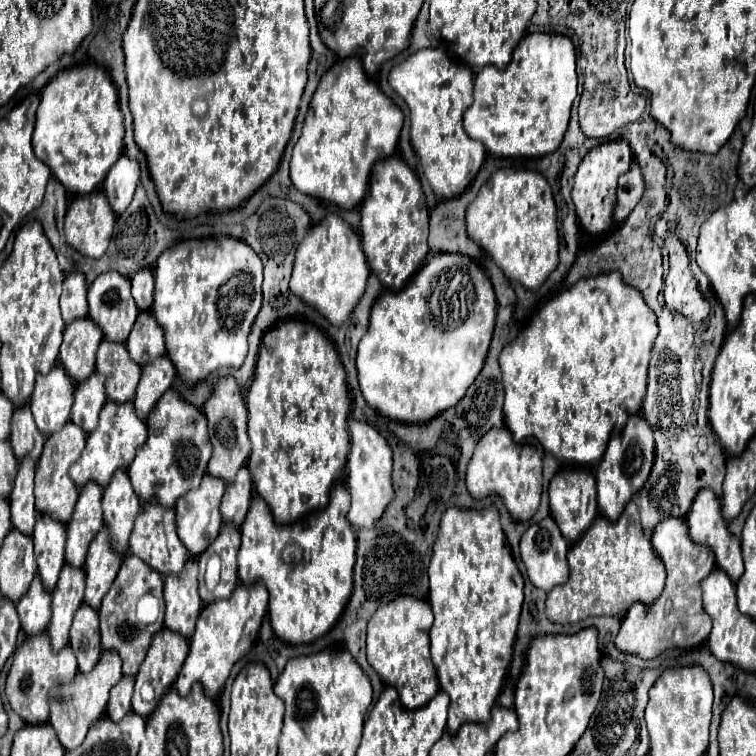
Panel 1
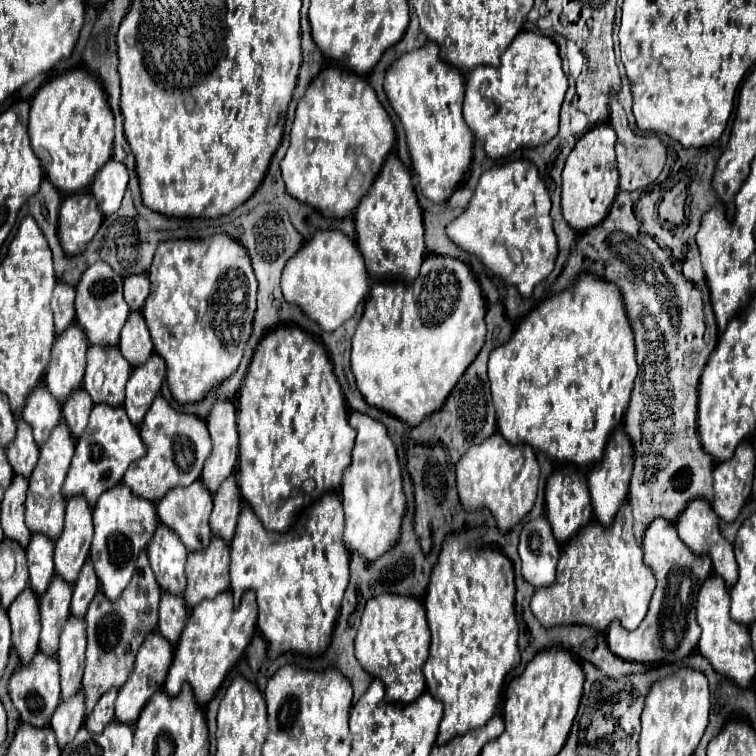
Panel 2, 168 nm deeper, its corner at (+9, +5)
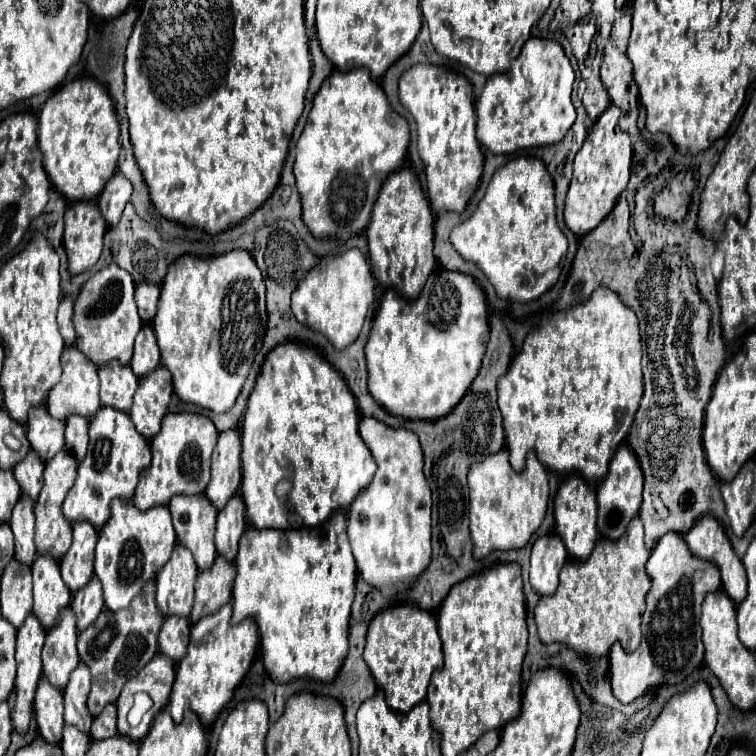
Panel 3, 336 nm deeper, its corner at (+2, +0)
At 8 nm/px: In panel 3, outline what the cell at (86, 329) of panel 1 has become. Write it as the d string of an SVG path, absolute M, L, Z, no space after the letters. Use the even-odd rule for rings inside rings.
M66 347L60 359L60 367L62 367L62 377L60 383L56 383L46 399L46 407L50 411L52 417L56 419L66 419L72 413L78 415L86 415L92 417L96 415L96 411L100 409L100 399L98 399L98 367L84 357L84 353L80 353L76 347Z

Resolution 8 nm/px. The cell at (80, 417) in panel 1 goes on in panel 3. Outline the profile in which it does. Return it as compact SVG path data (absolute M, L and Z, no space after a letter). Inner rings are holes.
M70 415L66 419L66 449L82 461L88 449L88 417L84 415Z

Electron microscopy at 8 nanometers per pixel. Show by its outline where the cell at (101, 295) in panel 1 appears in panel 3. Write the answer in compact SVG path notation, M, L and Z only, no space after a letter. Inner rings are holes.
M112 263L92 275L76 299L74 325L76 347L96 365L104 365L108 361L118 361L120 365L130 363L134 337L138 335L142 321L134 305L134 281L128 271Z

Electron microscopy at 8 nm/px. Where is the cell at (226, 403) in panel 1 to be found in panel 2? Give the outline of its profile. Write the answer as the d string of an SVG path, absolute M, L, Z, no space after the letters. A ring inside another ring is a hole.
M215 402L209 418L207 428L213 440L213 452L205 462L201 480L205 482L205 488L215 494L217 486L233 474L237 456L239 456L239 442L237 442L237 412L235 406L227 402Z

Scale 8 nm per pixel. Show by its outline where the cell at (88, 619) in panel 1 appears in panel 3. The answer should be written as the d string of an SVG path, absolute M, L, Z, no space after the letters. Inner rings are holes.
M80 661L80 665L70 673L70 681L64 689L64 719L80 727L80 731L88 733L92 725L92 715L88 711L86 699L90 693L90 671L88 665Z

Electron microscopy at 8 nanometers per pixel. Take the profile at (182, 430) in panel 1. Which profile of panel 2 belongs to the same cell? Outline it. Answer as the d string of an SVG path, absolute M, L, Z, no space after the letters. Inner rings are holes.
M157 396L141 424L141 438L147 454L131 464L123 478L123 484L131 490L131 494L159 502L167 490L189 486L201 478L203 464L211 454L211 438L203 418L177 412L167 404L163 396Z

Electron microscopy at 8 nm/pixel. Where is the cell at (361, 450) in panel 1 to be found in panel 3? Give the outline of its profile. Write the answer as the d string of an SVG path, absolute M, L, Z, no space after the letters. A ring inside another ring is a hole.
M374 417L360 419L360 437L378 465L372 483L354 499L348 511L348 539L358 575L392 595L406 589L430 563L432 495L422 473L418 437L406 429L392 429Z

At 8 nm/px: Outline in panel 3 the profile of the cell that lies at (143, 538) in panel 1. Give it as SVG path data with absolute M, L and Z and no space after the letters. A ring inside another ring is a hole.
M176 545L166 565L156 575L156 605L162 615L188 617L194 603L198 567L184 545Z

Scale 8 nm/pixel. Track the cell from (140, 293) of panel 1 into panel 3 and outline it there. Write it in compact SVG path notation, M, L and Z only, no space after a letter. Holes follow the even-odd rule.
M140 283L136 287L136 307L138 307L138 315L144 323L150 323L156 315L156 303L160 297L160 285L154 283Z

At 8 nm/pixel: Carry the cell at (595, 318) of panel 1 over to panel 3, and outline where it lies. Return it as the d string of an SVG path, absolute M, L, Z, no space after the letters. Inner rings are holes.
M606 287L596 289L590 295L590 299L584 301L584 303L578 303L578 305L572 305L570 309L566 309L566 311L556 311L551 316L545 316L540 325L532 333L528 333L528 337L524 339L524 345L520 347L520 351L510 361L508 371L498 379L498 407L502 411L502 419L504 419L506 449L510 453L512 467L516 471L522 471L524 469L524 457L526 457L526 453L534 449L536 455L538 455L538 459L546 467L550 467L552 471L558 471L558 473L578 473L578 475L584 475L584 479L588 479L588 481L602 479L608 473L608 463L610 463L612 455L616 453L616 447L626 439L628 429L630 429L632 419L634 419L634 413L640 407L640 401L642 399L641 362L642 341L640 331L638 331L636 313L622 303L622 299L618 297L618 293L614 293L614 291L606 289Z

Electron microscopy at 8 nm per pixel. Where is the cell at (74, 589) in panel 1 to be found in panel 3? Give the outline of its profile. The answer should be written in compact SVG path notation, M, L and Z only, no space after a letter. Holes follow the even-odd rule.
M68 605L60 611L58 623L52 629L48 629L46 645L42 651L44 675L58 689L66 687L68 675L76 669L76 663L80 663L76 651L76 637L78 637L76 617L72 613L72 607Z

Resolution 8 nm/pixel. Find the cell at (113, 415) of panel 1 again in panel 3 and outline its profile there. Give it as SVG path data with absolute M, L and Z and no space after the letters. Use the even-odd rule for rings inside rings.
M102 407L92 419L90 419L90 447L84 457L84 461L78 465L78 477L74 487L68 491L64 499L64 517L68 521L78 521L78 519L88 519L96 529L100 529L108 521L108 507L110 501L120 497L120 499L130 499L136 489L136 479L144 467L150 463L150 445L148 441L136 431L132 419L124 411L116 411L114 407Z

